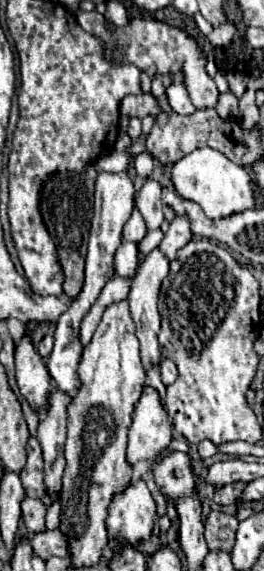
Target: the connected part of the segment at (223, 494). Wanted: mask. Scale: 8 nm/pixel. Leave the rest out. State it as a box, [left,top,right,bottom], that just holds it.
[214,482,246,506]

